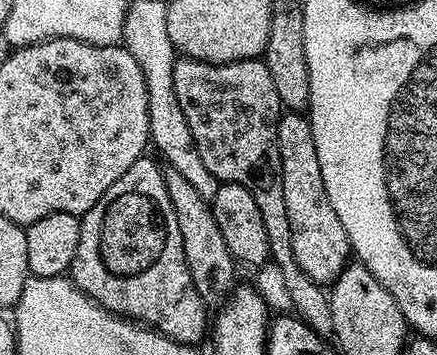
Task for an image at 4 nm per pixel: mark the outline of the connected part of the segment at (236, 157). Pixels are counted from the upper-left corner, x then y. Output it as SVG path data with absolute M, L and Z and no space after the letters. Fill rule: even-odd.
M188 56L176 59L173 66L173 90L177 93L177 103L181 105L181 110L185 114L185 122L189 122L189 134L193 134L193 142L197 146L197 154L201 154L201 162L205 162L205 167L209 169L209 174L213 174L224 184L236 184L237 186L245 186L245 190L249 190L249 194L253 194L253 199L257 202L257 207L261 209L261 222L265 222L265 234L269 238L269 250L271 251L270 259L275 260L275 264L279 267L279 276L283 279L283 288L287 291L287 296L291 299L294 315L305 321L317 335L327 338L333 333L333 310L331 309L331 297L328 289L324 285L313 282L313 278L309 278L309 274L305 274L305 270L301 270L301 266L297 266L297 257L293 255L293 230L289 226L289 210L285 207L285 186L281 186L281 154L277 146L277 126L279 125L279 117L283 115L285 109L281 98L277 98L277 89L273 86L273 77L269 74L269 66L266 59L256 58L253 60L234 60L228 64L210 64L204 60L194 60Z

